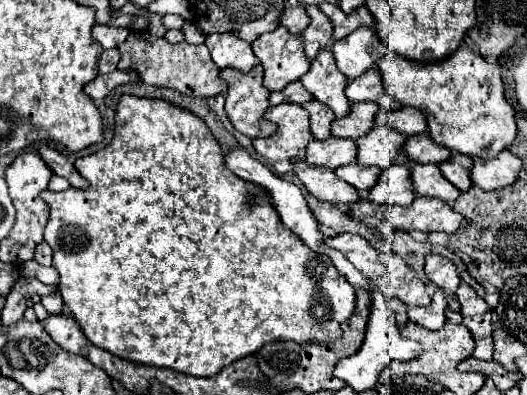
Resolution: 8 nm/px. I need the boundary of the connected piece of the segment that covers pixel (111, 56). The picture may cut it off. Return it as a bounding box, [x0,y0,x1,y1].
[98,49,120,73]

